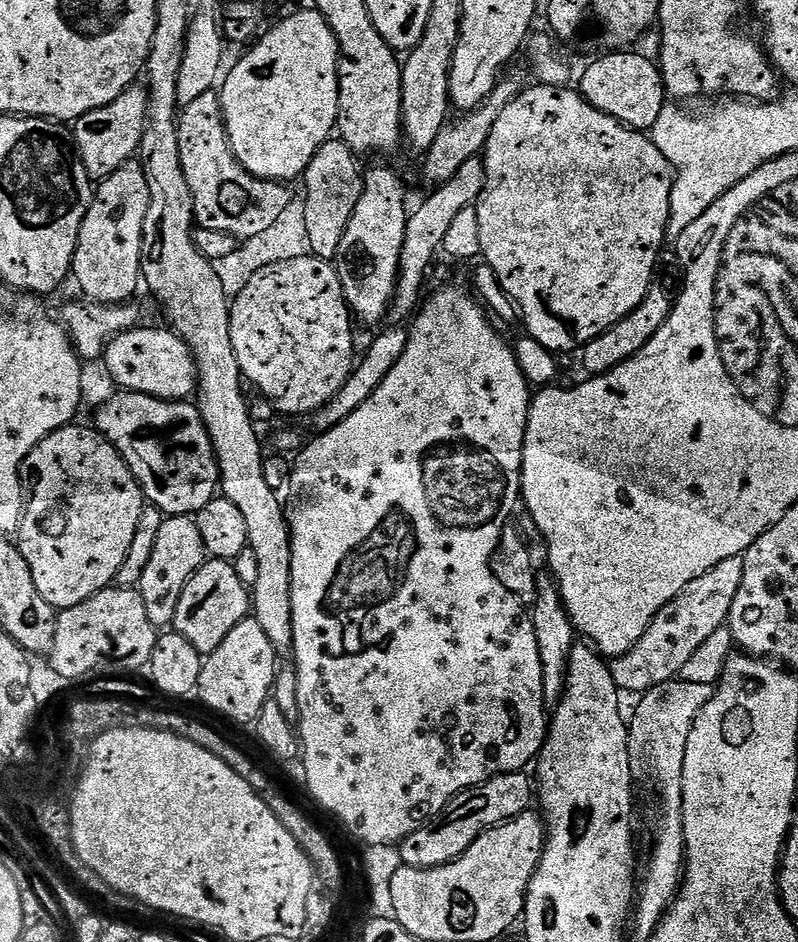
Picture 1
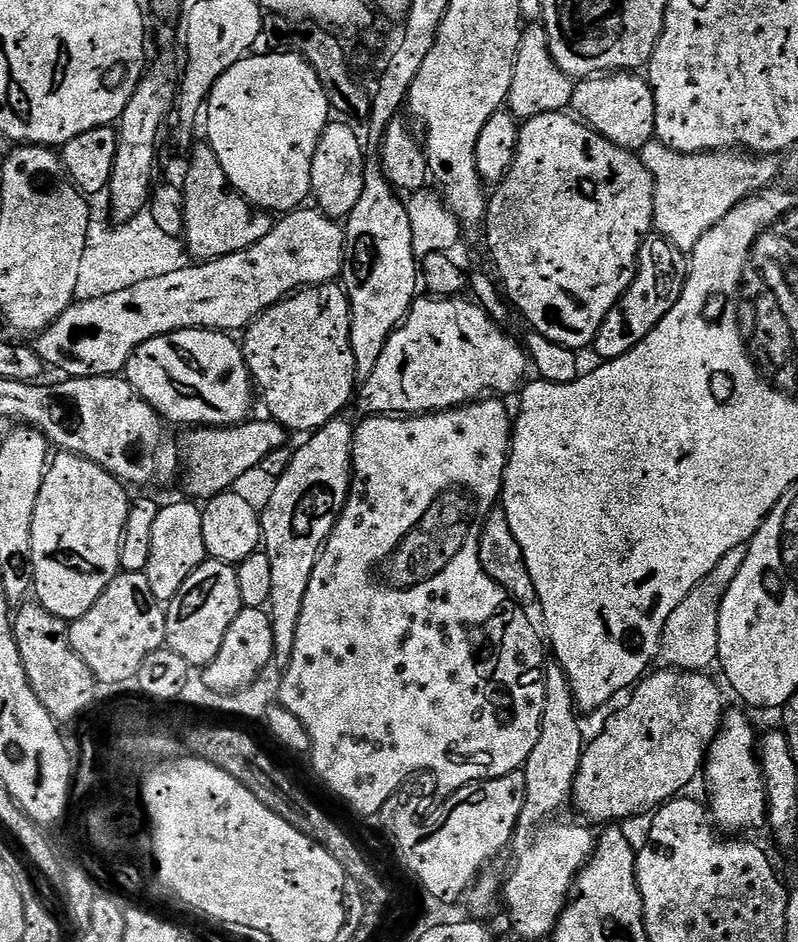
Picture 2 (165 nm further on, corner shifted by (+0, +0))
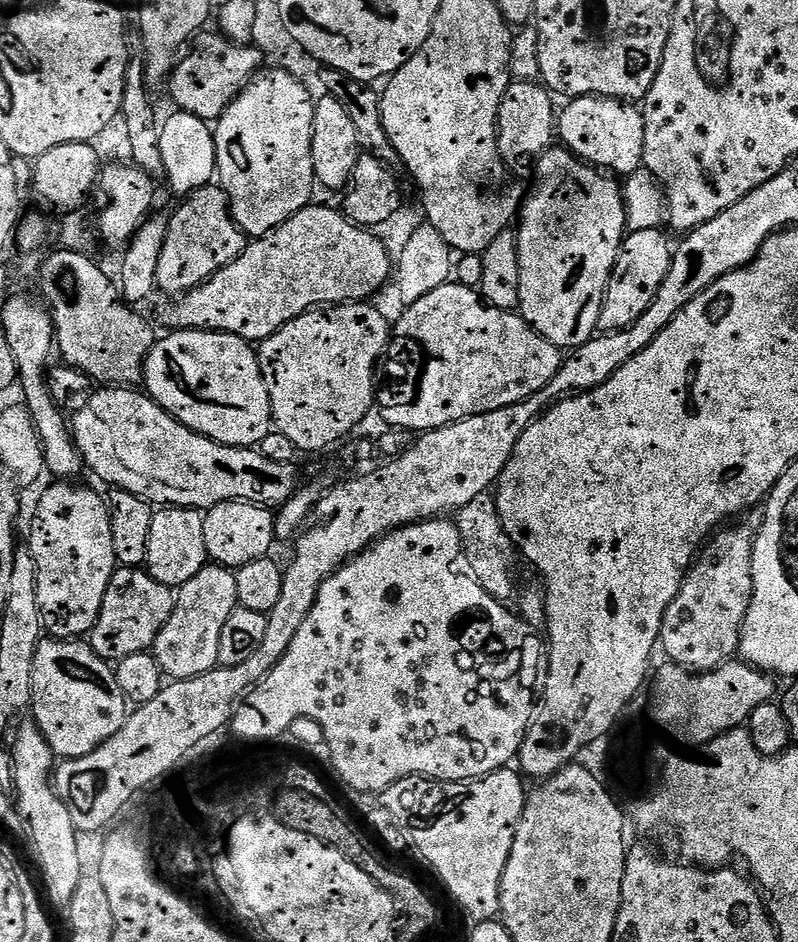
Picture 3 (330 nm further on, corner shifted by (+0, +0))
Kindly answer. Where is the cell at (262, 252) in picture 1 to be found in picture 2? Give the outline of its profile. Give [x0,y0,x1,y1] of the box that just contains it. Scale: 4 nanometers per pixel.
[75,209,192,299]

